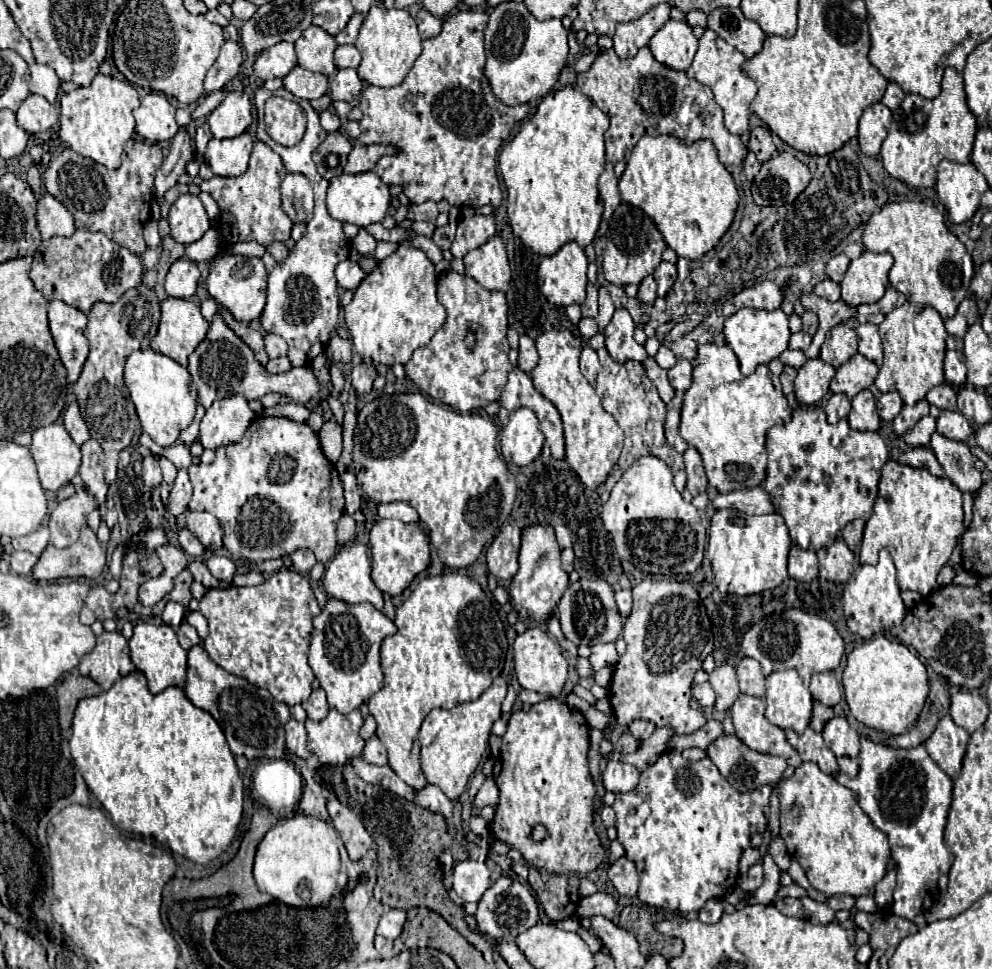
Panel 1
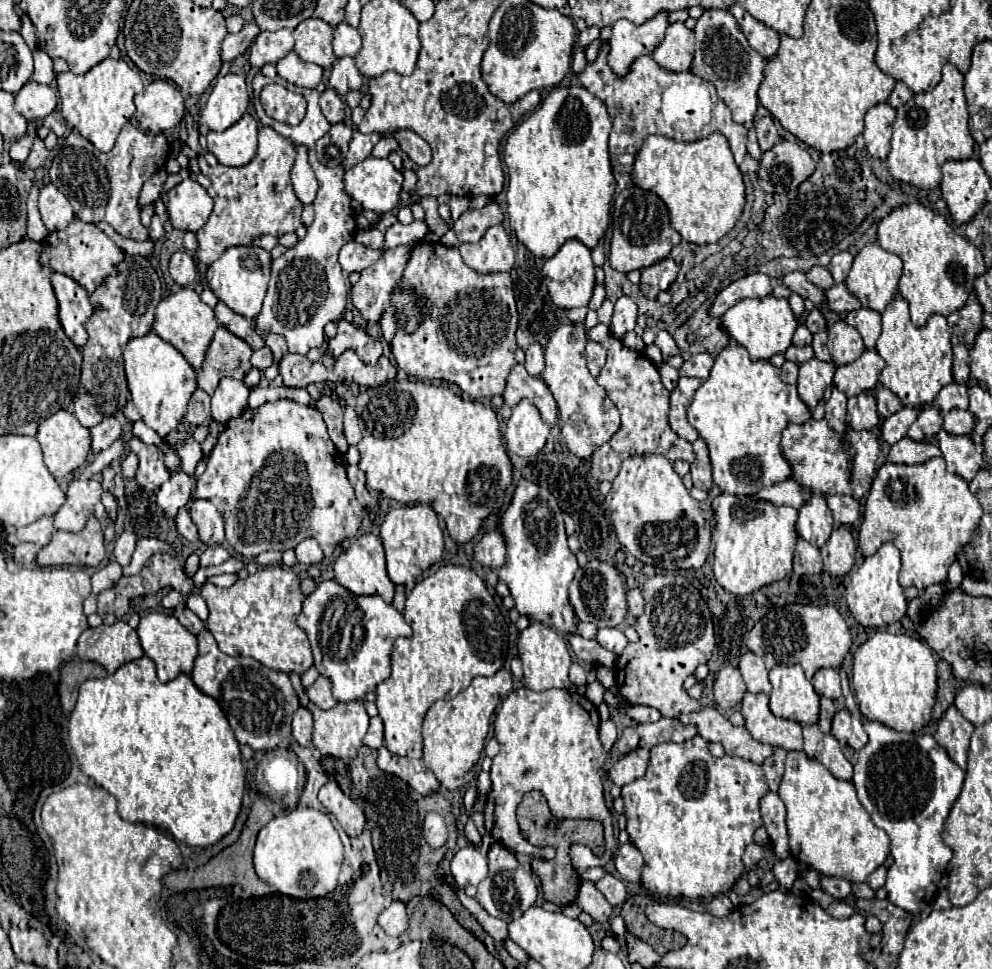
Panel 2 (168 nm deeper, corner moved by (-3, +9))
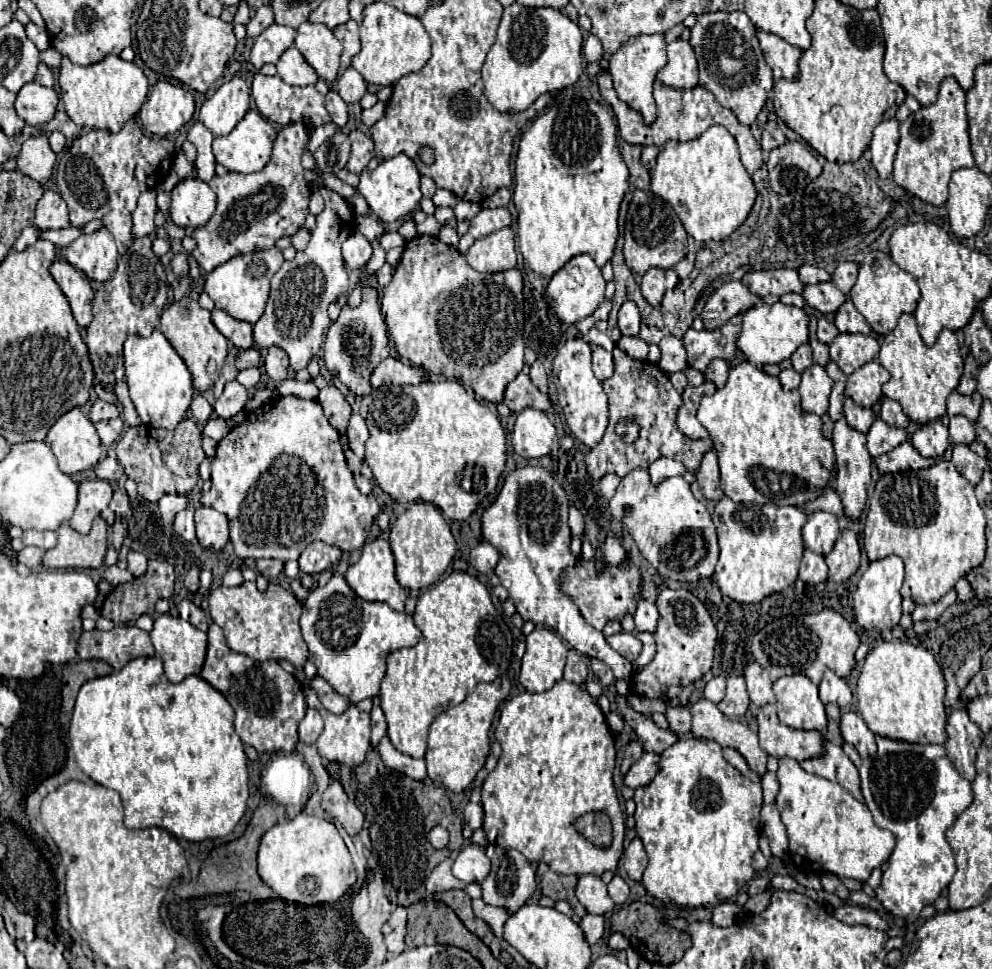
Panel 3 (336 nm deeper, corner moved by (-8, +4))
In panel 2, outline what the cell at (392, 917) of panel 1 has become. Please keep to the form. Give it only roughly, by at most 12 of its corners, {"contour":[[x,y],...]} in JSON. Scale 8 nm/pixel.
{"contour":[[393,901],[379,925],[399,937],[407,929],[405,903]]}

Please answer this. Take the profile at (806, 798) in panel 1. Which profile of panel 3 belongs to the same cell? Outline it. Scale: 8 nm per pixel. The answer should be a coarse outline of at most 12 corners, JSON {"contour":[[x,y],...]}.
{"contour":[[780,758],[790,856],[866,882],[896,846],[838,782]]}

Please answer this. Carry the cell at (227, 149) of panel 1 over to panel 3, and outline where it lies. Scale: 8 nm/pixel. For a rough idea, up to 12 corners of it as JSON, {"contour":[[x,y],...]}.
{"contour":[[250,110],[228,136],[214,138],[216,162],[258,172],[276,128]]}

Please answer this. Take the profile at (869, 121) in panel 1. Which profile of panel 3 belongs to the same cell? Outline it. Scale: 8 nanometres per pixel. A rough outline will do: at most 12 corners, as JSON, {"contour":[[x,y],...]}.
{"contour":[[898,120],[874,128],[872,164],[880,178],[892,176]]}

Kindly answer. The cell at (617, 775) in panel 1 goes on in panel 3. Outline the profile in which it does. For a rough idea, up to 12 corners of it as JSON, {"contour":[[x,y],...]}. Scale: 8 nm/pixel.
{"contour":[[644,752],[624,776],[630,788],[646,786],[658,772],[660,756]]}

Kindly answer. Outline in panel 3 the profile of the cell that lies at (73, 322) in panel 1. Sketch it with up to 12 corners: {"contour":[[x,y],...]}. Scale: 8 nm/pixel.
{"contour":[[60,258],[50,274],[64,292],[80,330],[92,322],[94,292]]}

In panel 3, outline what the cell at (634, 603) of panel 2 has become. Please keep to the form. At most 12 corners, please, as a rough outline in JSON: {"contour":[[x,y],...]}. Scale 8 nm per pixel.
{"contour":[[640,600],[634,618],[636,630],[654,632],[656,604]]}

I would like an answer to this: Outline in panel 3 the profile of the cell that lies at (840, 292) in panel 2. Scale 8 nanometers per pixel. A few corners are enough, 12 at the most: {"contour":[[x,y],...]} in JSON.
{"contour":[[834,282],[806,286],[804,300],[812,310],[836,314],[846,296]]}

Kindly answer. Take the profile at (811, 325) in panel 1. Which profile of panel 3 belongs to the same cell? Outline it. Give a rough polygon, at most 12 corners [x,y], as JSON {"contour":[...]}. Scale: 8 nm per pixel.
{"contour":[[826,316],[818,318],[818,340],[830,344],[838,328]]}

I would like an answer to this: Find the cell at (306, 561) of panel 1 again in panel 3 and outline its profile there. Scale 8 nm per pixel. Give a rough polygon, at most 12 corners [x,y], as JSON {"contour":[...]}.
{"contour":[[312,542],[300,554],[300,570],[320,574],[338,564],[342,552]]}

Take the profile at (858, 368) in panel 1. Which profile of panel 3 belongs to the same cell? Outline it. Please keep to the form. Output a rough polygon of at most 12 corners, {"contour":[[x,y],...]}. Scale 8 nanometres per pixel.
{"contour":[[870,360],[848,376],[844,394],[870,408],[890,372]]}

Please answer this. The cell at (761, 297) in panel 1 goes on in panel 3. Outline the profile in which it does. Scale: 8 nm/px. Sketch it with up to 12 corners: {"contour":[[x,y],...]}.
{"contour":[[732,280],[706,302],[700,318],[716,330],[756,306],[760,296]]}

